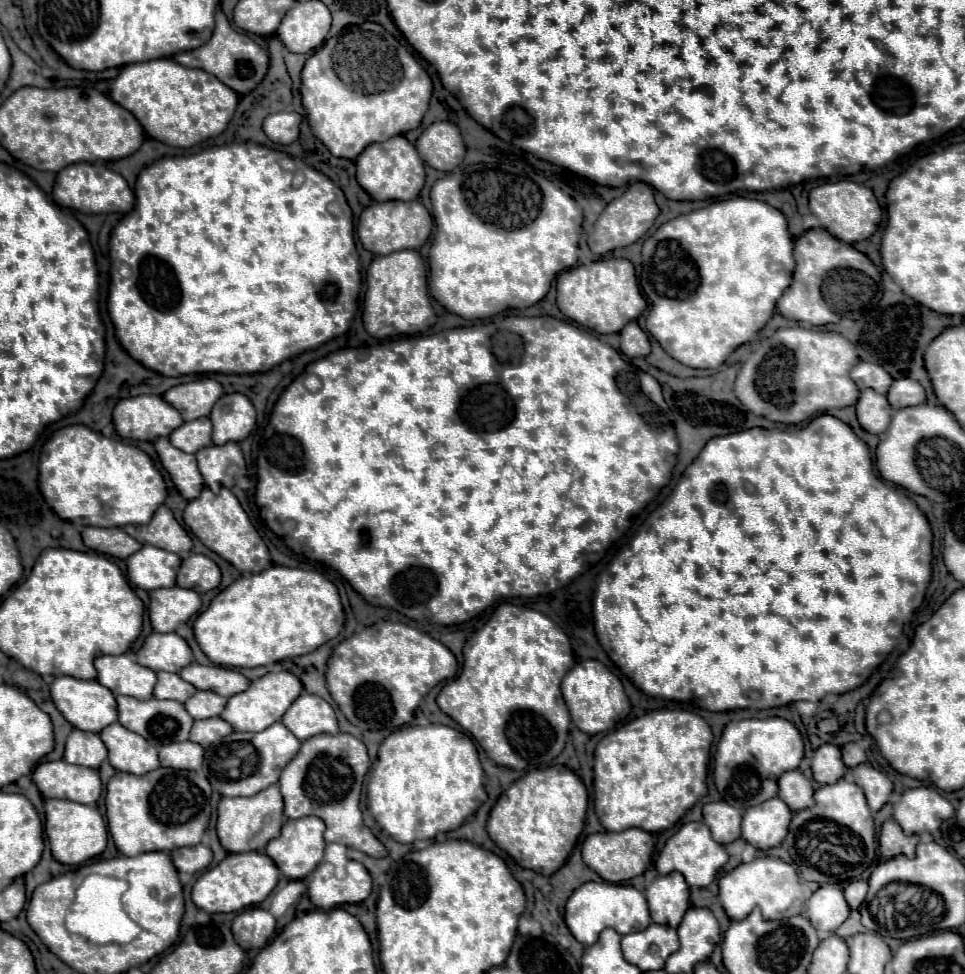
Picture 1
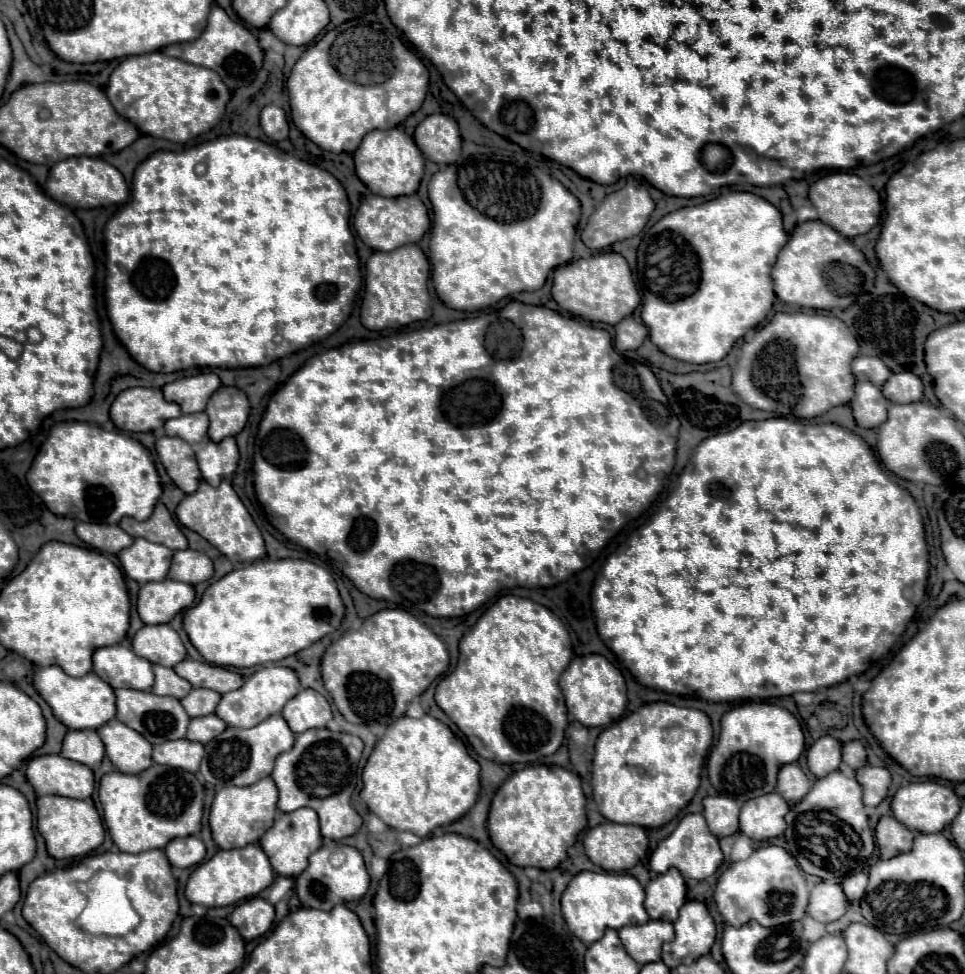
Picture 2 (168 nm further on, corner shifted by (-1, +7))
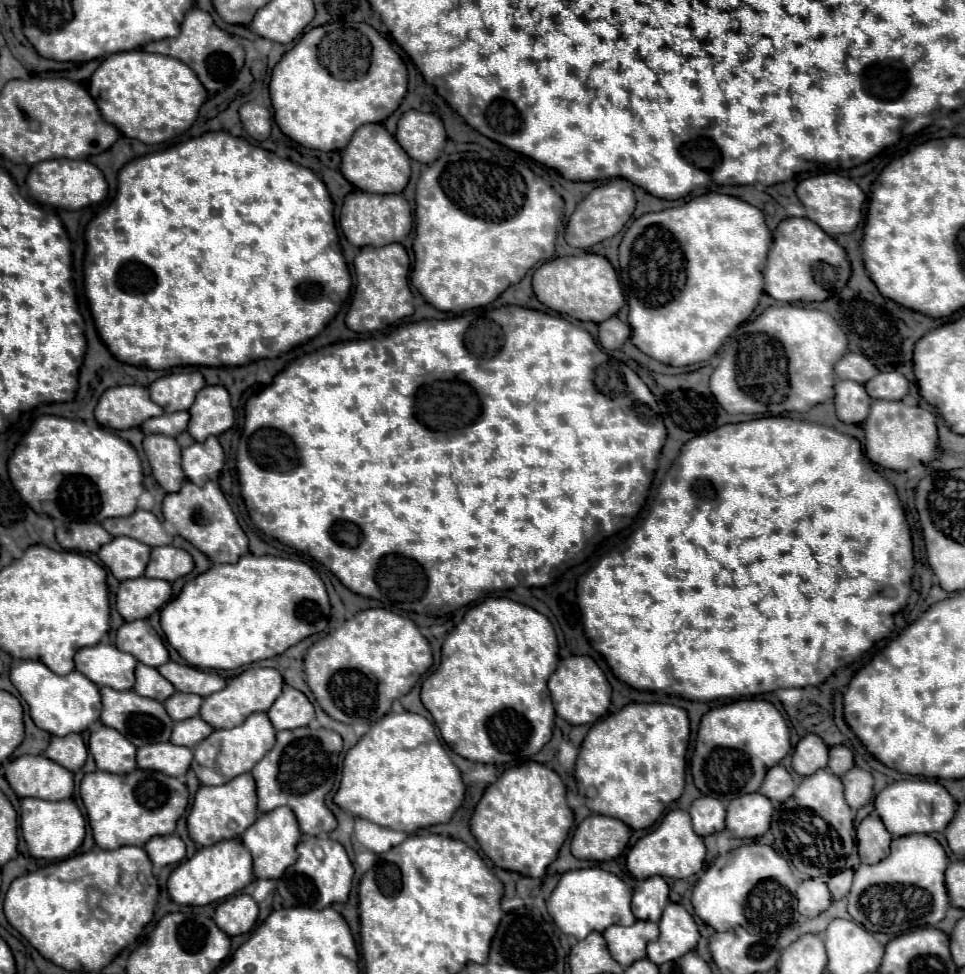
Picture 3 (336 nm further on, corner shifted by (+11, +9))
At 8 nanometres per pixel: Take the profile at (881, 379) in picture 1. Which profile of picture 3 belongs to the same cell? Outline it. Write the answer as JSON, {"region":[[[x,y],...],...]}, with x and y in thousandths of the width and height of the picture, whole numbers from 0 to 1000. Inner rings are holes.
{"region":[[[878,362],[867,371],[865,383],[867,383],[869,389],[882,389],[882,391],[888,391],[888,393],[898,393],[911,381],[896,364]]]}

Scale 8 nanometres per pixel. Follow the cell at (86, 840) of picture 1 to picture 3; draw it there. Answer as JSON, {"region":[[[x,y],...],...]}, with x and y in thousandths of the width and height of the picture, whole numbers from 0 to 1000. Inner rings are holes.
{"region":[[[24,820],[22,822],[22,855],[32,880],[67,882],[84,870],[88,859],[88,841],[74,820],[72,822]]]}

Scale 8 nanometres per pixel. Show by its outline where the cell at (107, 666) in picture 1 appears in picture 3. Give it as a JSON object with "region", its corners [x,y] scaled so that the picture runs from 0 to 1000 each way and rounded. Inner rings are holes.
{"region":[[[96,662],[96,664],[88,664],[84,668],[80,668],[78,672],[78,687],[84,689],[88,695],[92,695],[98,703],[103,705],[117,705],[121,709],[130,709],[130,707],[138,707],[140,703],[140,683],[142,677],[138,677],[138,672],[123,668],[119,662]]]}

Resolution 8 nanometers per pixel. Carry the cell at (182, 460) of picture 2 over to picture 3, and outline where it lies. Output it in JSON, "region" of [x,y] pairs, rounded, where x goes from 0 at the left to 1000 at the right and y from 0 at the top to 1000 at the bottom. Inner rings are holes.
{"region":[[[152,447],[148,451],[148,461],[163,496],[173,506],[185,504],[192,488],[188,482],[188,459],[183,453],[173,447]]]}

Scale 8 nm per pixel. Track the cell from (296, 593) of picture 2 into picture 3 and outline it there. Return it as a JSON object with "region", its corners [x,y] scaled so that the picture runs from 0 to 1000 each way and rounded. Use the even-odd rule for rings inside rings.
{"region":[[[252,570],[241,580],[219,580],[212,588],[196,594],[188,609],[167,625],[167,646],[173,660],[204,687],[237,689],[264,679],[281,677],[310,660],[312,656],[331,650],[341,638],[341,613],[333,592],[311,575],[291,574],[283,570]]]}

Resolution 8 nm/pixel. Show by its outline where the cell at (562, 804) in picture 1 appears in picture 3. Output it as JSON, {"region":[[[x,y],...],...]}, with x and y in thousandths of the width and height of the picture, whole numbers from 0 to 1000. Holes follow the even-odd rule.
{"region":[[[544,781],[525,790],[505,808],[488,839],[490,859],[515,890],[554,902],[563,900],[575,884],[592,847],[594,833],[588,826],[581,798],[556,781]]]}

